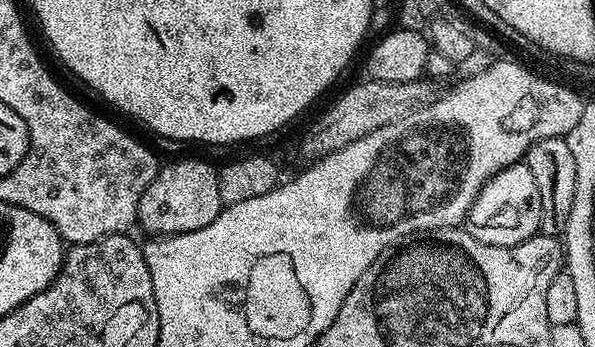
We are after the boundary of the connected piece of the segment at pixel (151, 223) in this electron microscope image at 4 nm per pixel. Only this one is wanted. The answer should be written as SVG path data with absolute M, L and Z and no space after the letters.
M184 158L181 162L161 165L156 179L142 194L136 213L139 229L149 230L152 236L185 234L206 228L220 215L222 203L218 192L218 170L208 162Z

